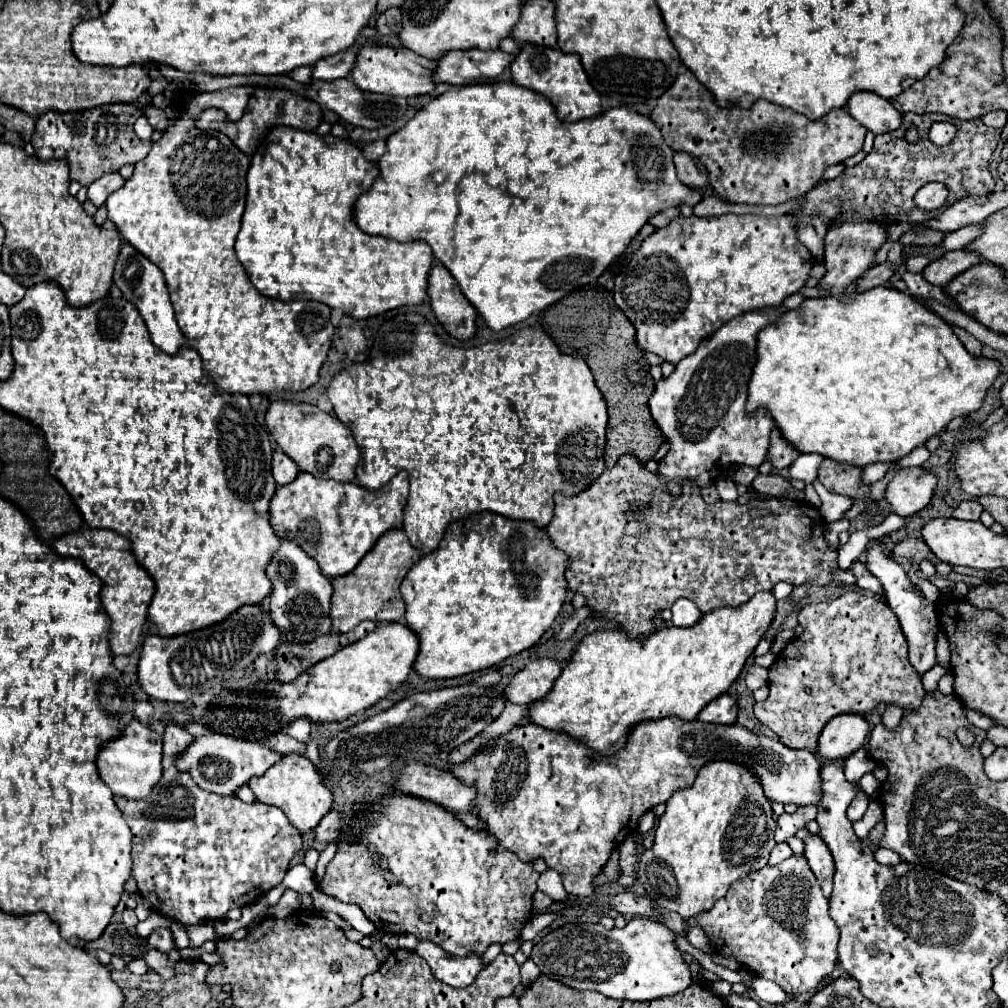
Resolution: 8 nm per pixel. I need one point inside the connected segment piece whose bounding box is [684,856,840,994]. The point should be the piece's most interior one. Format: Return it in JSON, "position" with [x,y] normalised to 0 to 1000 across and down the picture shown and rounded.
{"position":[769,916]}

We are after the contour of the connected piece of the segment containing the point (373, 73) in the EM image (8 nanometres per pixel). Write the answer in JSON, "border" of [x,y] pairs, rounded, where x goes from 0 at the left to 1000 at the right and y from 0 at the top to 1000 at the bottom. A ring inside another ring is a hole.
{"border":[[[359,46],[353,54],[353,62],[347,69],[349,81],[357,89],[365,91],[375,91],[375,93],[387,93],[387,95],[415,95],[415,93],[425,93],[431,89],[431,81],[427,77],[431,69],[431,62],[423,60],[415,54],[411,54],[405,48],[389,48],[389,46]]]}

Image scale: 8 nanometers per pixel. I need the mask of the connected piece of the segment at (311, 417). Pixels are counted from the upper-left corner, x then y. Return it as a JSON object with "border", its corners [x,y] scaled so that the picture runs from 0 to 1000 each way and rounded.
{"border":[[[272,397],[264,409],[264,423],[266,423],[266,429],[270,431],[270,435],[274,437],[274,440],[296,460],[296,464],[300,468],[308,468],[313,474],[329,474],[335,478],[349,478],[351,476],[353,462],[357,456],[357,446],[355,446],[355,440],[351,437],[349,427],[343,421],[339,421],[331,411],[319,409],[315,403],[304,401],[304,399]]]}

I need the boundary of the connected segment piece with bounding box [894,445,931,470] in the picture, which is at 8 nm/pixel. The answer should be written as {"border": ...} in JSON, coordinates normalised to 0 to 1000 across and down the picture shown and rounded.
{"border":[[[918,441],[908,444],[903,450],[887,458],[893,465],[901,464],[905,462],[914,462],[917,458],[921,456],[924,449],[921,447]]]}

